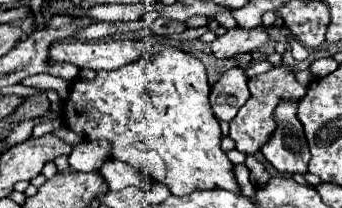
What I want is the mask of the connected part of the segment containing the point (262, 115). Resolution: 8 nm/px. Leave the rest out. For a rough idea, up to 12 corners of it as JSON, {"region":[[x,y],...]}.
{"region":[[285,64],[249,78],[249,100],[229,136],[245,156],[261,152],[281,100],[307,88]]}

